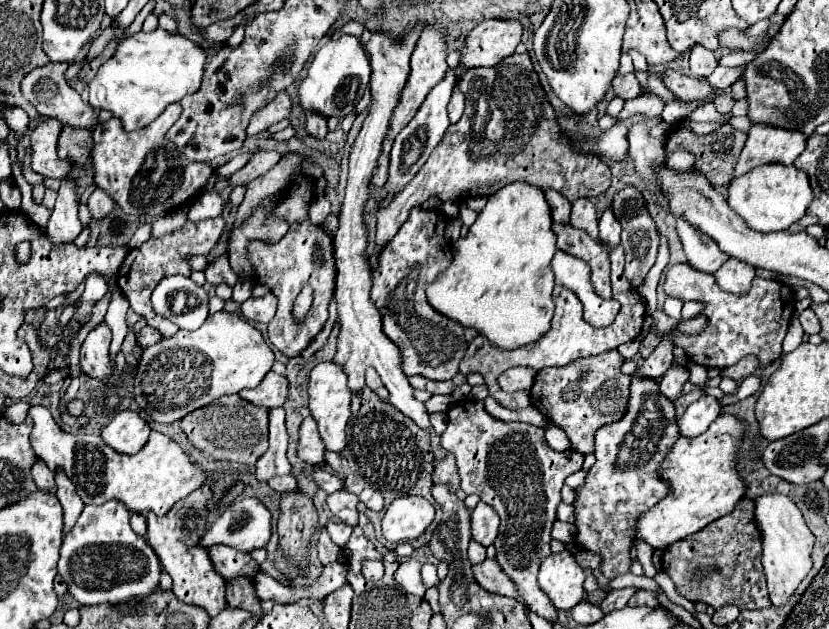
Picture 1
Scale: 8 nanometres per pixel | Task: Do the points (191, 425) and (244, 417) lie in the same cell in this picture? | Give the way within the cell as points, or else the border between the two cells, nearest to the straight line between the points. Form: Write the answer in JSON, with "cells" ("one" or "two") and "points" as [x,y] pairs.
{"cells":"one","points":[[218,423]]}

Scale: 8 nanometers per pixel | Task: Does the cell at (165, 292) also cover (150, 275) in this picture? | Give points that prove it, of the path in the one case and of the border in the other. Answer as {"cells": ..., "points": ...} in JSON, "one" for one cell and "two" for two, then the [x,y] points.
{"cells":"two","points":[[180,329],[177,324],[154,311],[151,296],[159,282],[163,281],[163,278],[176,275],[190,277]]}

